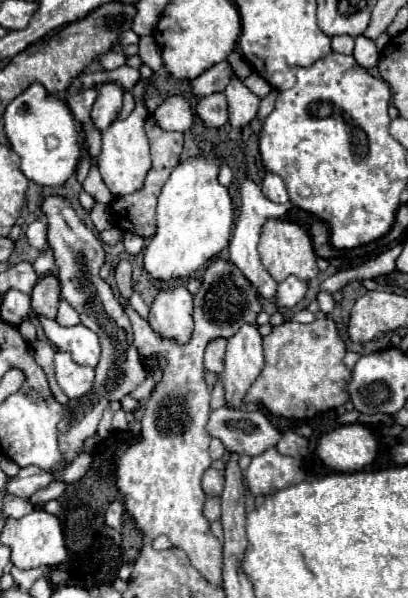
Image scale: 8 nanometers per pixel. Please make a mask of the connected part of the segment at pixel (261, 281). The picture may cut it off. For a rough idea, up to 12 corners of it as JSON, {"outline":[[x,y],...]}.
{"outline":[[245,179],[241,215],[229,241],[231,261],[273,303],[277,283],[261,265],[257,243],[267,219],[293,205],[269,203]]}

